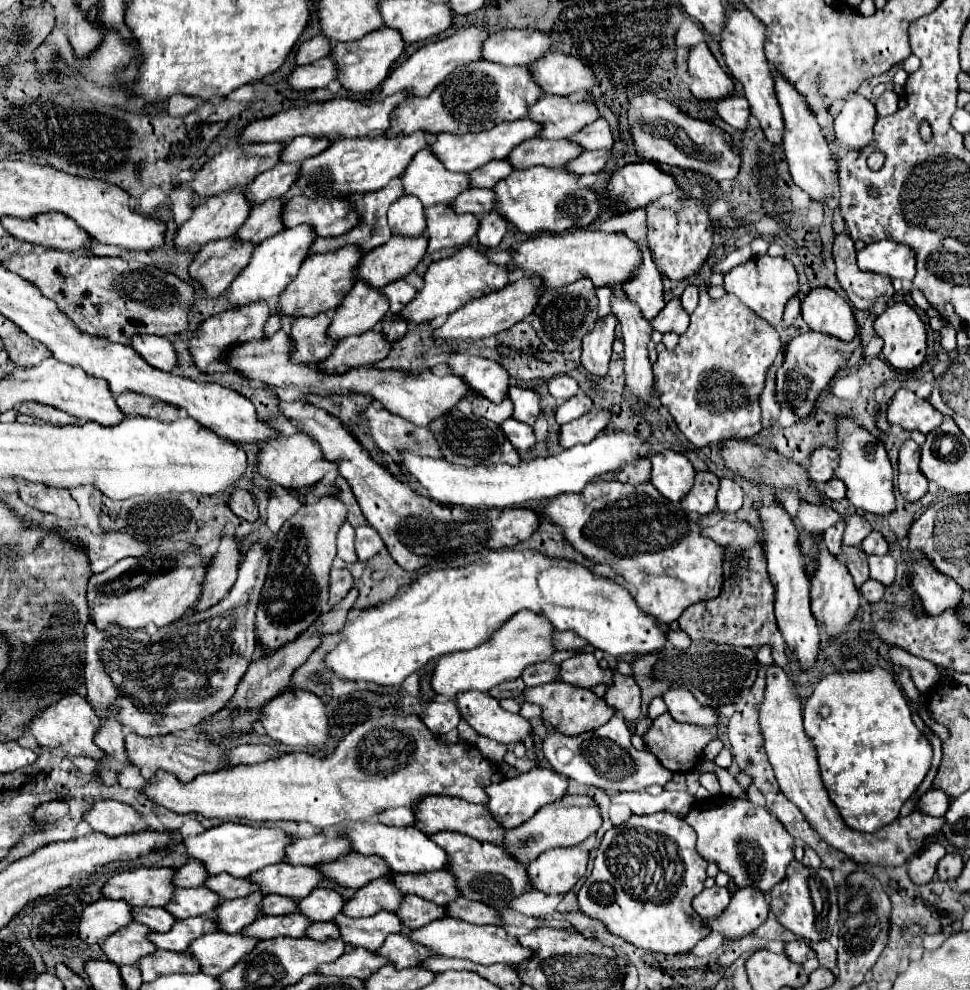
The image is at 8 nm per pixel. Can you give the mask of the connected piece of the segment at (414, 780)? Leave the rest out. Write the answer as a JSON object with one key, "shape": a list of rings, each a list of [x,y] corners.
{"shape":[[[382,716],[366,720],[356,726],[338,746],[328,754],[308,754],[292,752],[282,754],[278,760],[268,760],[252,766],[234,766],[228,770],[218,770],[210,774],[196,776],[190,784],[180,784],[172,774],[158,772],[152,782],[148,782],[146,794],[156,804],[178,812],[198,812],[206,818],[248,818],[248,820],[296,820],[310,822],[316,828],[330,828],[346,820],[368,820],[384,812],[386,808],[414,808],[418,800],[426,796],[458,796],[468,802],[486,804],[486,786],[500,780],[498,764],[490,762],[480,754],[480,750],[466,742],[446,744],[438,740],[418,716]]]}

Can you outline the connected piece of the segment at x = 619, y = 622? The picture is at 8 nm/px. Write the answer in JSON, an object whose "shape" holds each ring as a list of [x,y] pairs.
{"shape":[[[504,548],[490,550],[482,560],[476,560],[470,566],[428,570],[392,600],[362,610],[356,620],[344,624],[340,630],[342,640],[324,656],[324,664],[342,680],[400,686],[408,674],[418,672],[428,662],[444,654],[476,648],[478,644],[486,642],[494,630],[498,630],[514,612],[524,608],[532,610],[534,614],[544,614],[554,630],[570,630],[610,656],[650,654],[654,650],[662,650],[668,642],[668,628],[662,628],[662,624],[658,624],[654,616],[650,618],[648,612],[642,612],[642,608],[638,608],[638,604],[632,600],[632,594],[622,584],[604,578],[578,562],[550,558],[538,550],[516,552]]]}

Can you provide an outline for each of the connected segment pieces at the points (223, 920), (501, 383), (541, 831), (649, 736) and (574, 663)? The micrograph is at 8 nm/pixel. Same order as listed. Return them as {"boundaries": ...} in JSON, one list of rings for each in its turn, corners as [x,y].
{"boundaries":[[[[260,892],[244,896],[244,898],[222,900],[220,906],[216,908],[218,928],[222,932],[234,934],[234,932],[240,932],[242,928],[250,926],[260,916],[262,900],[264,900],[264,894],[260,894]]],[[[448,354],[448,366],[452,374],[466,380],[466,384],[480,396],[502,402],[508,390],[508,372],[500,368],[494,360],[476,356],[476,354]]],[[[564,796],[556,802],[540,808],[526,824],[508,830],[504,842],[506,842],[506,850],[526,866],[524,860],[532,862],[536,856],[540,856],[548,848],[572,846],[572,844],[584,842],[588,836],[596,834],[600,826],[602,826],[602,816],[600,816],[600,810],[592,798],[588,798],[588,796]]],[[[668,712],[658,716],[650,730],[642,736],[646,748],[650,752],[654,752],[654,756],[660,760],[660,764],[664,768],[668,768],[670,772],[690,772],[696,768],[700,756],[702,756],[702,750],[704,746],[716,738],[716,726],[710,726],[710,728],[700,728],[698,724],[682,724],[682,722],[676,722]]],[[[576,654],[560,664],[558,680],[574,686],[582,686],[582,688],[592,688],[600,682],[610,684],[612,670],[602,670],[594,654]]]]}

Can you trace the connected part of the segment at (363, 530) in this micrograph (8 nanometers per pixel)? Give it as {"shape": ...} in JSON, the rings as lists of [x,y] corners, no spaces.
{"shape":[[[364,524],[356,528],[356,554],[360,562],[366,562],[374,554],[378,554],[382,548],[384,548],[384,542],[372,526]]]}

